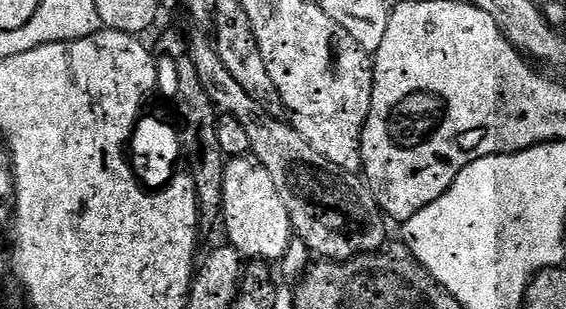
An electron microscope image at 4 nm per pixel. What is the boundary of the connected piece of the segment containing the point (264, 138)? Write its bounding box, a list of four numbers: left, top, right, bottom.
[188,32,386,262]

